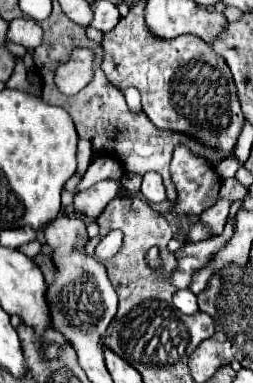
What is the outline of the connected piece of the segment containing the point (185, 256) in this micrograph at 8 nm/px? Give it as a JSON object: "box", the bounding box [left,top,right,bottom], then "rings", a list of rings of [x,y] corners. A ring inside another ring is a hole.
{"box":[170,217,236,289],"rings":[[[230,217],[224,233],[220,233],[218,237],[200,241],[200,243],[186,243],[184,249],[180,249],[176,253],[178,259],[178,269],[172,273],[170,283],[176,285],[178,289],[188,289],[192,275],[200,269],[204,269],[208,265],[208,261],[228,243],[228,239],[232,239],[234,235],[234,225],[236,225],[236,217]]]}

